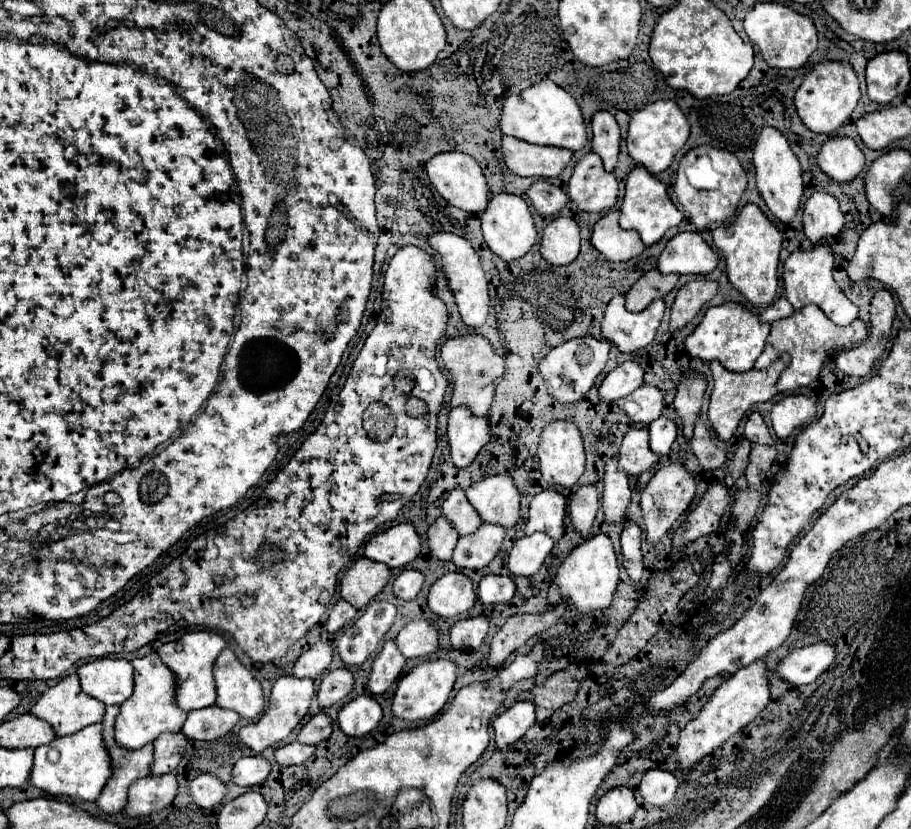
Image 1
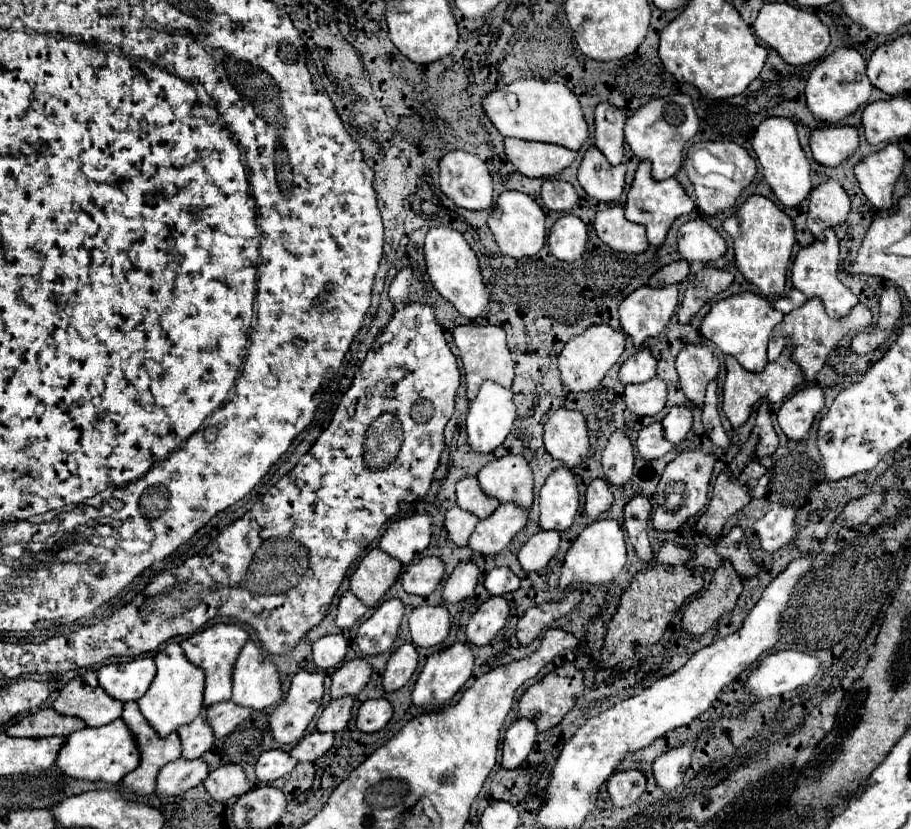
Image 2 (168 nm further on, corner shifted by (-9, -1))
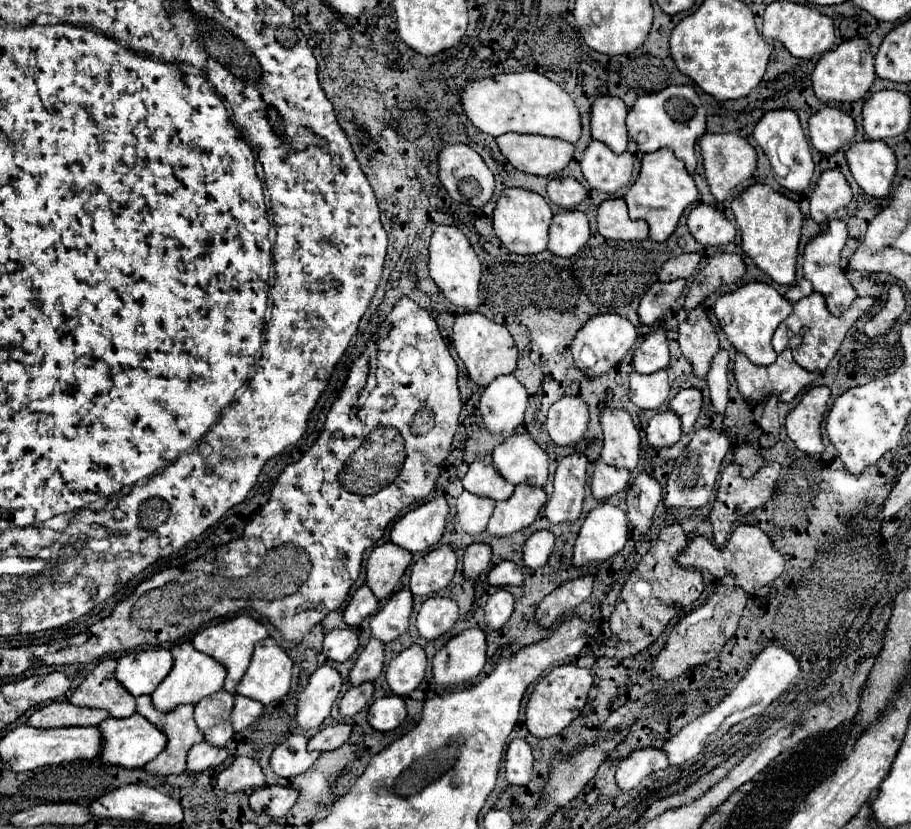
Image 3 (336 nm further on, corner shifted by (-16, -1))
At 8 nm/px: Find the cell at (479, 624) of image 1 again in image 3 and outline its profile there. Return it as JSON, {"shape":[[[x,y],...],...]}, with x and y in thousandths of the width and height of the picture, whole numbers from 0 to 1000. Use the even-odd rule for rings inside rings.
{"shape":[[[549,710],[533,727],[533,752],[538,759],[551,759],[564,737],[564,720]]]}

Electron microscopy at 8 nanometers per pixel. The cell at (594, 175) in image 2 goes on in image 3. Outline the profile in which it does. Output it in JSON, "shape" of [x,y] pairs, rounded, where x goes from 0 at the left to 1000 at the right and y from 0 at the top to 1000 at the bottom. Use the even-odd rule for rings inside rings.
{"shape":[[[648,170],[641,180],[637,204],[650,228],[674,233],[692,221],[694,197],[694,185],[685,182],[676,187],[667,180],[667,175],[659,170]]]}

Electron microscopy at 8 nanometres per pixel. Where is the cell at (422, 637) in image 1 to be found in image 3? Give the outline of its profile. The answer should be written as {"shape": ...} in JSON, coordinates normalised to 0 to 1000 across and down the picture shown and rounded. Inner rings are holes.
{"shape":[[[472,720],[463,727],[457,756],[465,771],[481,771],[503,749],[503,730],[494,720]]]}

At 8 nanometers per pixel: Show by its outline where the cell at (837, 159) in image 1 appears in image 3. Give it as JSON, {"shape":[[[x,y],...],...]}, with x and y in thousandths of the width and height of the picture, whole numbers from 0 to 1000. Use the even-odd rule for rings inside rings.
{"shape":[[[918,129],[898,131],[889,141],[887,156],[889,156],[891,175],[905,187],[913,187],[924,175],[935,172],[937,160],[940,160],[937,144],[929,134],[918,131]]]}

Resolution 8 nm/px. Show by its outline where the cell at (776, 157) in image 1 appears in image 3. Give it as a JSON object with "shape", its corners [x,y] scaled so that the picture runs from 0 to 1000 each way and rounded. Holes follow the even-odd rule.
{"shape":[[[847,131],[843,134],[828,153],[828,168],[830,172],[836,177],[843,172],[843,168],[847,165],[856,165],[856,175],[854,175],[854,189],[856,194],[867,204],[867,209],[863,214],[852,214],[854,221],[867,230],[874,230],[874,233],[883,233],[889,223],[889,216],[894,211],[894,194],[891,194],[891,187],[889,187],[889,177],[885,172],[885,165],[883,165],[883,158],[880,158],[880,151],[876,146],[876,139],[869,134],[869,131]]]}

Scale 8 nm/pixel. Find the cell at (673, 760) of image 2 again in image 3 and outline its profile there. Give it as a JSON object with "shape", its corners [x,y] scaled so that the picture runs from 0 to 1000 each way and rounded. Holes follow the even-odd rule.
{"shape":[[[843,778],[839,780],[825,797],[823,805],[819,805],[817,814],[812,817],[812,821],[806,826],[806,831],[784,853],[779,853],[775,860],[771,860],[766,867],[757,870],[755,875],[751,875],[738,891],[733,891],[729,896],[729,906],[733,908],[735,923],[746,923],[755,916],[760,916],[762,911],[766,911],[777,896],[782,896],[784,891],[790,891],[804,875],[828,865],[832,860],[836,860],[856,836],[861,836],[867,824],[872,824],[872,819],[878,812],[878,802],[872,795],[869,788],[861,785],[858,780],[852,778]]]}

